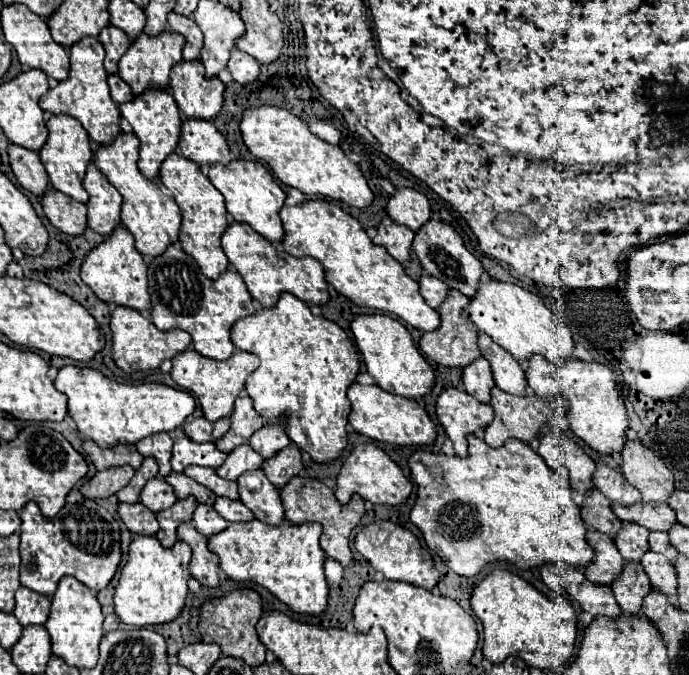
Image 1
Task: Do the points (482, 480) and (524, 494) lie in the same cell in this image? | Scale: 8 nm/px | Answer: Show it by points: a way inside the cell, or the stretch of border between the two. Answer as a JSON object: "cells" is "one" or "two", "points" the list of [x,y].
{"cells":"one","points":[[504,488]]}

